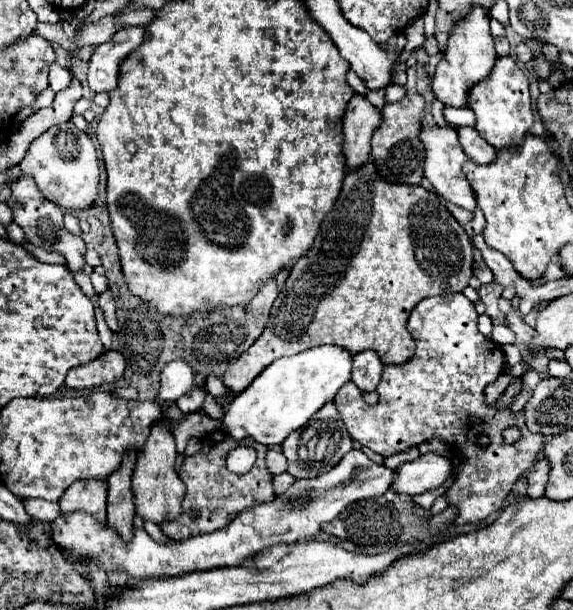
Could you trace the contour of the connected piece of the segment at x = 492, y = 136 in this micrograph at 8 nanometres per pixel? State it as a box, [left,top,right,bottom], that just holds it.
[470,56,534,148]

